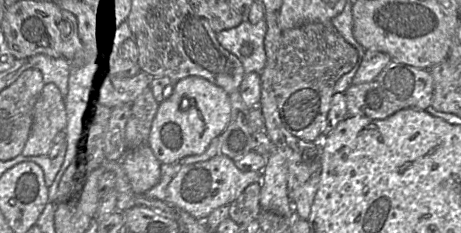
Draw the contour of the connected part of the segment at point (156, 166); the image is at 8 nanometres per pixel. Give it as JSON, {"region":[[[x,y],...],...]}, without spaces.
{"region":[[[147,144],[128,150],[122,167],[135,194],[144,194],[157,185],[162,175],[162,164]]]}

